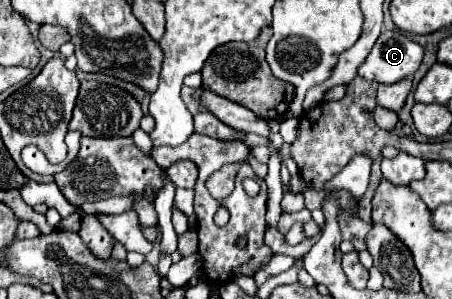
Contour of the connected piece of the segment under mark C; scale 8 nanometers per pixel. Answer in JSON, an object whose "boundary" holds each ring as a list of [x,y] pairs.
{"boundary":[[[383,29],[357,75],[377,83],[397,83],[413,75],[423,59],[423,47],[399,31]]]}

